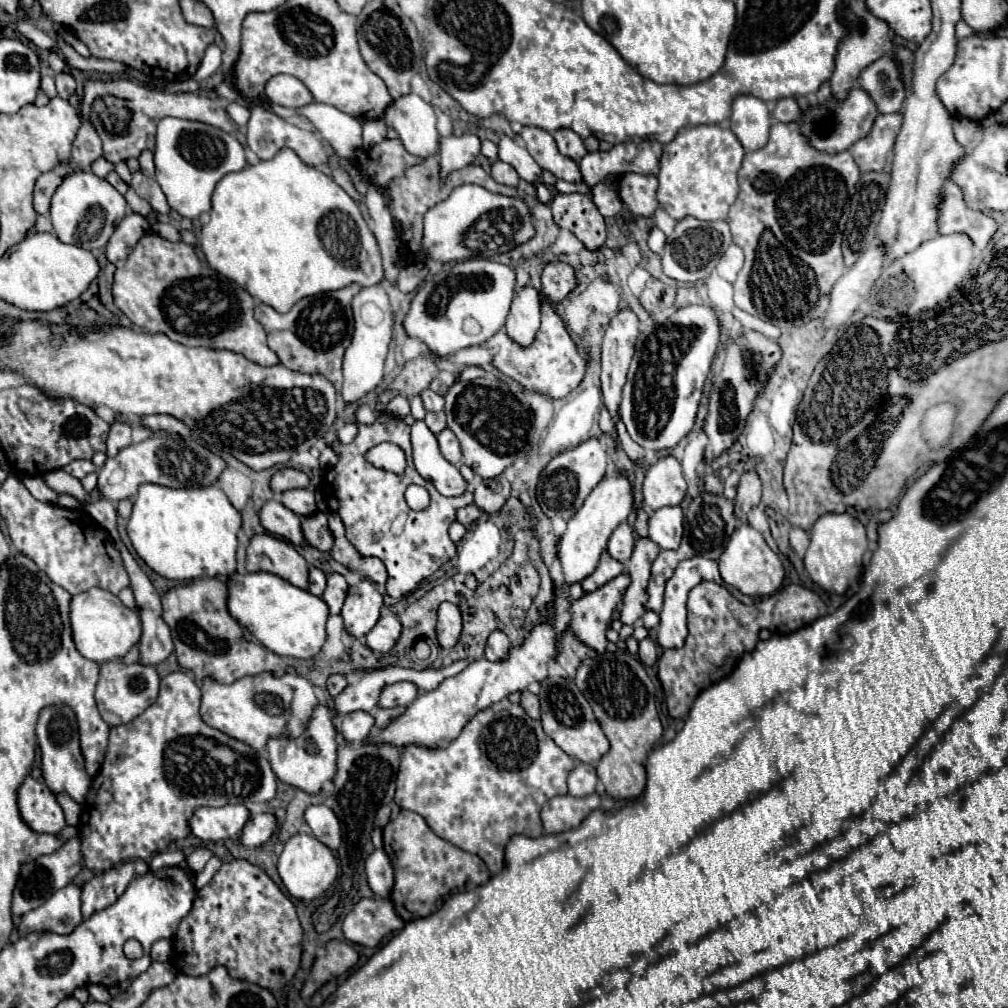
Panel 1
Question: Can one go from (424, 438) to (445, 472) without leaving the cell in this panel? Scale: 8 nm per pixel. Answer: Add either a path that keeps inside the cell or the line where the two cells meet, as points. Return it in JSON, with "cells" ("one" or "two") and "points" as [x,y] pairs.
{"cells":"one","points":[[431,445]]}

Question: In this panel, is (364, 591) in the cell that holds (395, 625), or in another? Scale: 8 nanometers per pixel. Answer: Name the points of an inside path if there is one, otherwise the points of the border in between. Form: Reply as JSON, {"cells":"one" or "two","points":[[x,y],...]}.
{"cells":"two","points":[[363,640],[363,638],[371,631],[371,628],[373,628],[373,626],[377,624],[380,615]]}

